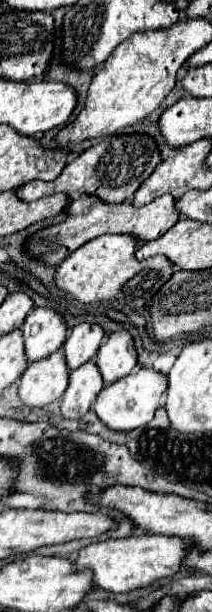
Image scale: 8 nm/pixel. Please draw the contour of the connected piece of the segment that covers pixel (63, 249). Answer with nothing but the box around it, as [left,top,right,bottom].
[24,195,178,267]

